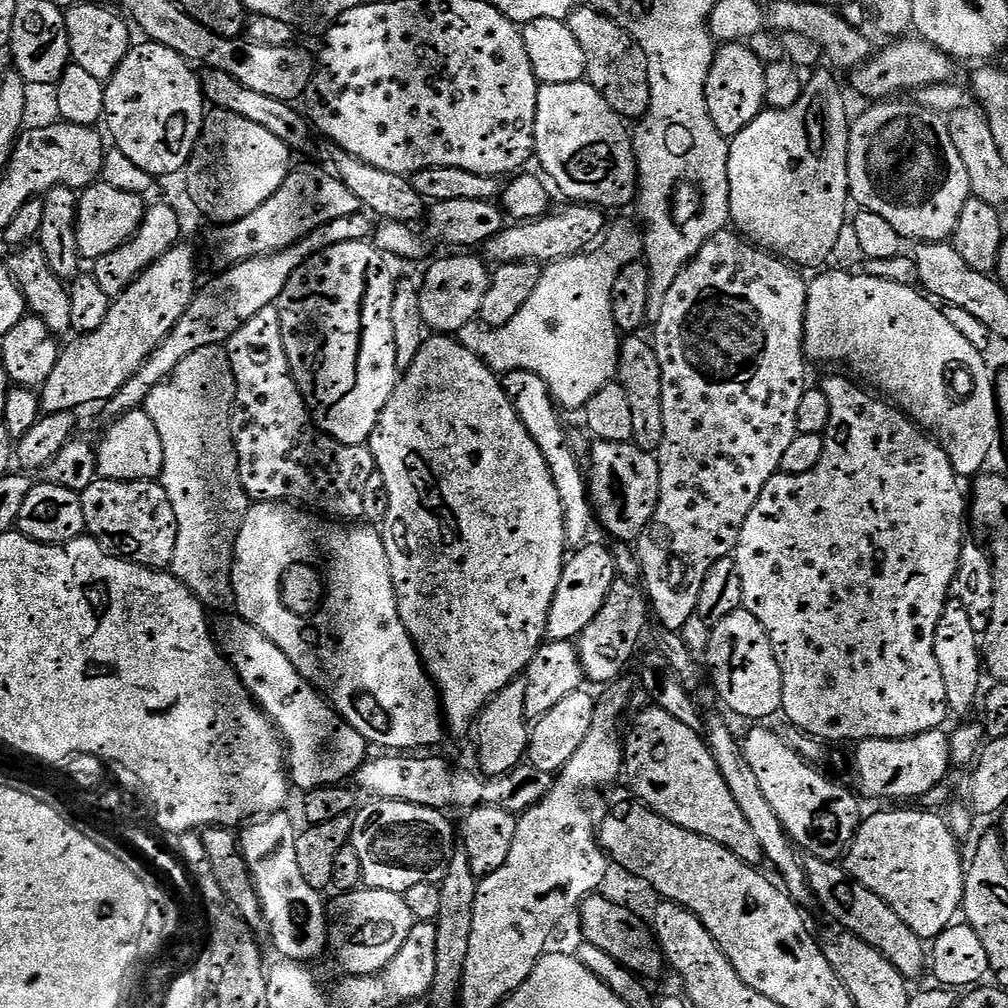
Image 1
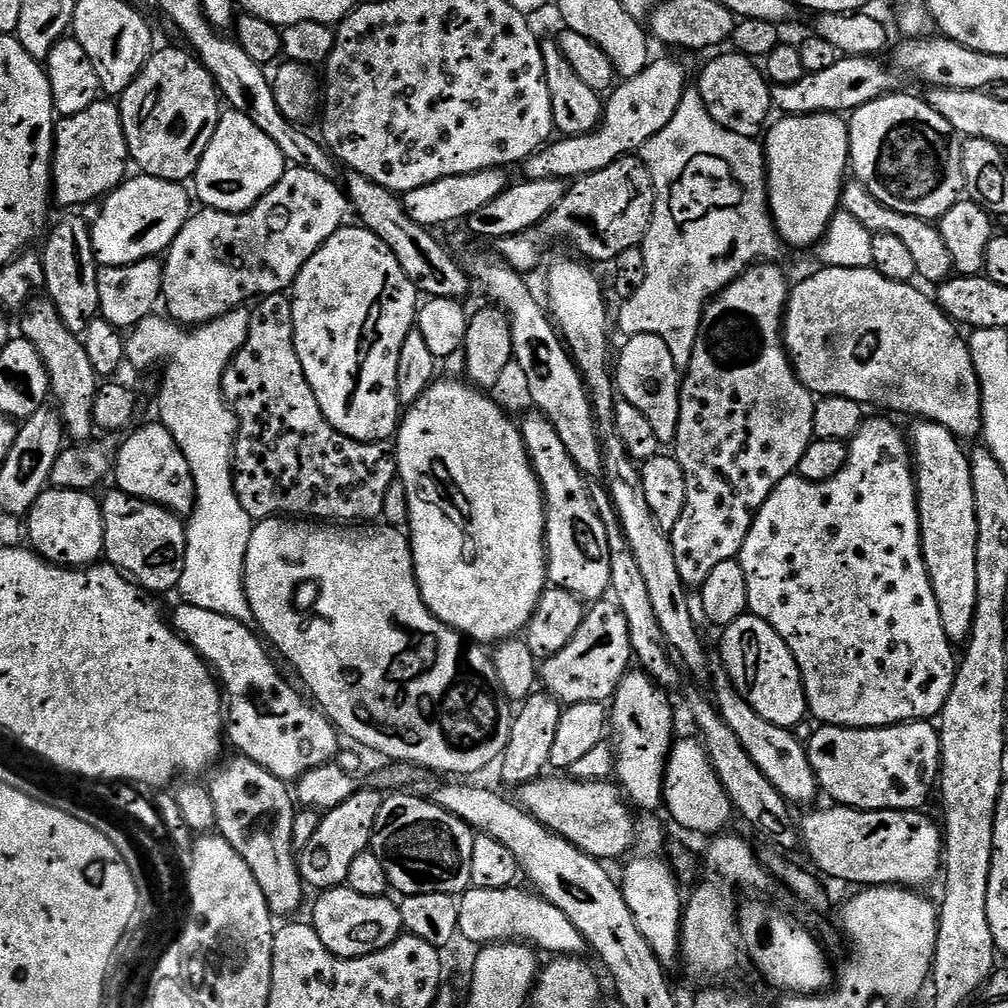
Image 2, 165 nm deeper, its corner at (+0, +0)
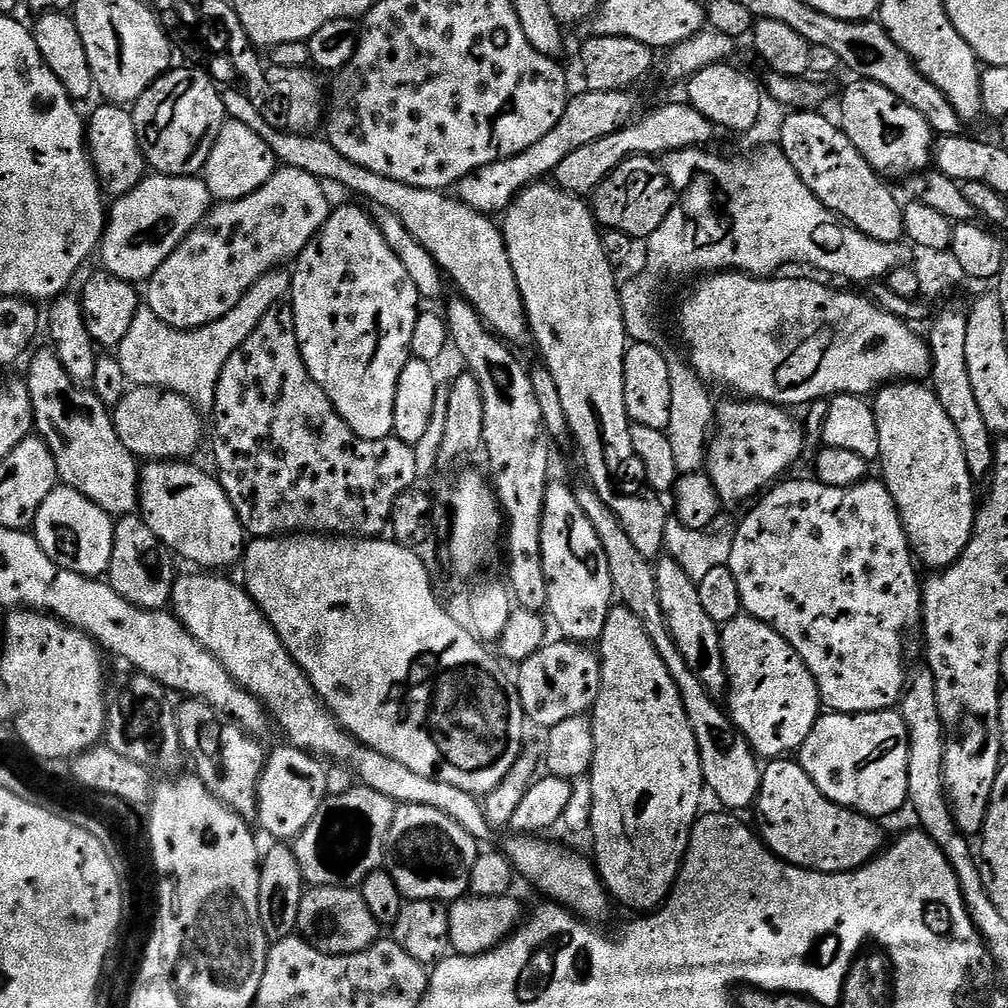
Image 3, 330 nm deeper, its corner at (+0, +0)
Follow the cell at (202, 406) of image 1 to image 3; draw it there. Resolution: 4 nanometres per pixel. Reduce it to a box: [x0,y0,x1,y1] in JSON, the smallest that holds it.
[118,270,292,401]

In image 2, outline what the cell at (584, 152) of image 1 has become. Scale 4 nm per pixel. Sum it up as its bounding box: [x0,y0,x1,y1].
[524,2,602,137]

